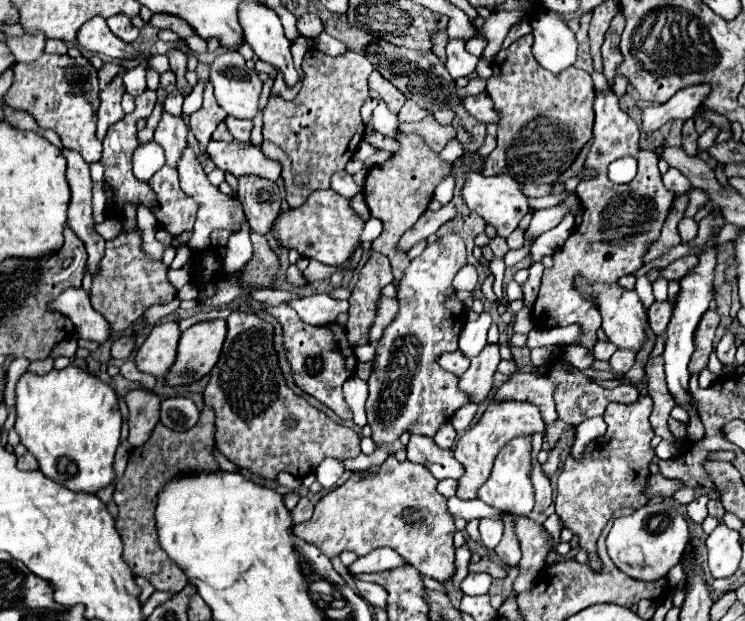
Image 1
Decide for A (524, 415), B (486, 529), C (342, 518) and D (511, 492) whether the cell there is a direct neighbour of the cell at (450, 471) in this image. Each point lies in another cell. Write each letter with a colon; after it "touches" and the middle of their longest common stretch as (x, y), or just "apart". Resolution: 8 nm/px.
A: touches (460, 464)
B: apart
C: touches (426, 467)
D: apart

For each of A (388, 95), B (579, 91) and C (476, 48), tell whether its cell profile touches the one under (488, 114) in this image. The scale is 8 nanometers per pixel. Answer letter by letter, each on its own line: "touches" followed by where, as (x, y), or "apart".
A: apart
B: touches (493, 106)
C: apart

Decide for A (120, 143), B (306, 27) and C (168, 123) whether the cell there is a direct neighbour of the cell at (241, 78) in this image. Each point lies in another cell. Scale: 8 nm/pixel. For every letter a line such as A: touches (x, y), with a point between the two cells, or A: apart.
A: apart
B: apart
C: apart

